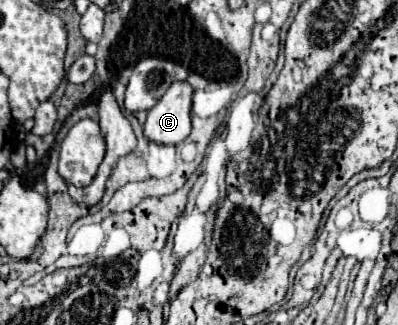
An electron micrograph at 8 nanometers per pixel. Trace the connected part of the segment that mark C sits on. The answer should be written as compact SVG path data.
M174 81L164 97L148 111L144 135L162 145L178 145L192 127L192 87L188 81Z

